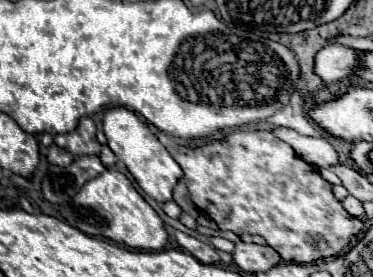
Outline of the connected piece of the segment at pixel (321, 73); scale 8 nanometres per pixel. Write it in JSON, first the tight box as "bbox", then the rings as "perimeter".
{"bbox":[313,45,355,83],"perimeter":[[[327,45],[321,51],[317,51],[313,59],[313,71],[325,83],[351,77],[355,67],[355,53],[355,49],[345,45]]]}

